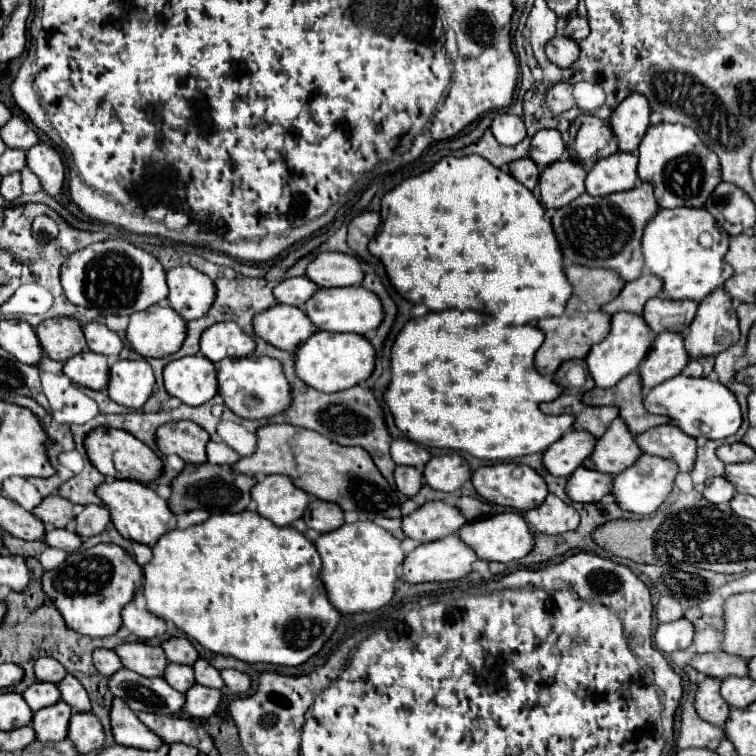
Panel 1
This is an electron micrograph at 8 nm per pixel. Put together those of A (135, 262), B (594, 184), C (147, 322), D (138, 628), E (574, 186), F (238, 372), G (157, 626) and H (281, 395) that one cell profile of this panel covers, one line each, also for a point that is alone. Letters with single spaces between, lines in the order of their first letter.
A
B
C
D G
E
F H

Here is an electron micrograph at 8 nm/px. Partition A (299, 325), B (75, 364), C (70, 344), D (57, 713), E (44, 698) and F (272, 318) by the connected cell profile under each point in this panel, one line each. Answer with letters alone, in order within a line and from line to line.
A F
B
C
D
E

